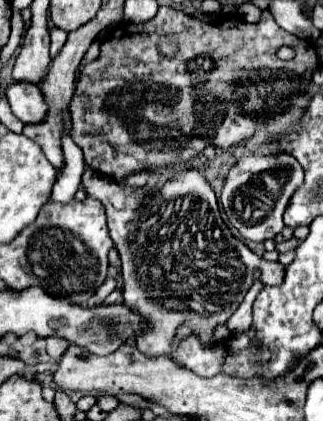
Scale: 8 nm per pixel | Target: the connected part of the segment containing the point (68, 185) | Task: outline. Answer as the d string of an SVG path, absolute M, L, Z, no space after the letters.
M66 131L62 137L62 151L64 151L64 169L58 173L58 179L52 187L50 193L50 201L58 201L58 203L68 203L74 199L76 189L80 187L80 177L84 173L84 157L82 157L82 149L72 141L70 133Z

